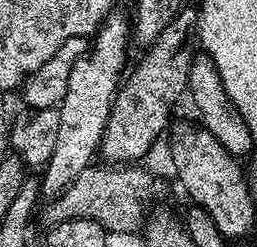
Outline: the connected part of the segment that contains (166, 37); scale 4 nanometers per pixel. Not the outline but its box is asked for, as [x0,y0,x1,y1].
[99,22,194,166]

